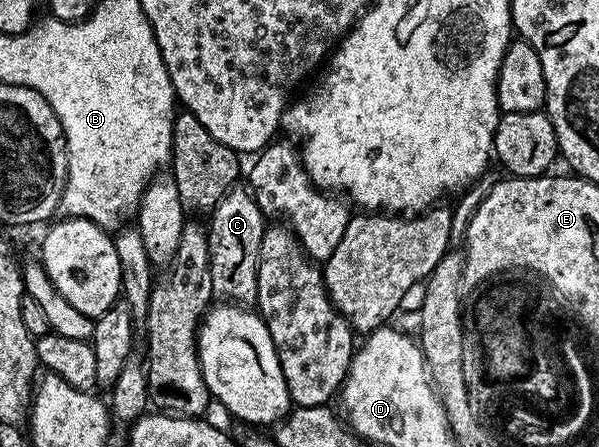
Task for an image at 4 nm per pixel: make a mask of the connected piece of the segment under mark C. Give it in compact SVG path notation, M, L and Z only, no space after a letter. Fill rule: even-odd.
M231 188L208 213L210 217L210 234L206 237L206 249L210 252L208 285L217 296L218 293L222 296L219 298L227 302L254 303L258 299L258 252L262 237L268 228L268 221L262 208L254 202L249 192L245 188L238 188Z

